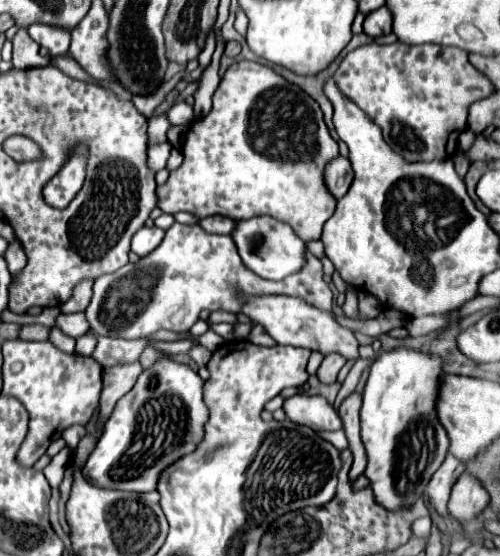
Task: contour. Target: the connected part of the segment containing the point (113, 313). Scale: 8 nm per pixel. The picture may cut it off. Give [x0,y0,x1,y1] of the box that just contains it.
[86,223,332,339]

